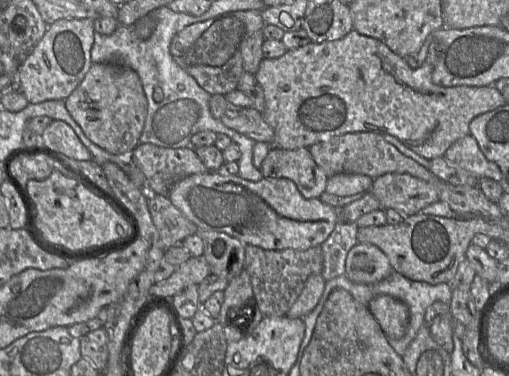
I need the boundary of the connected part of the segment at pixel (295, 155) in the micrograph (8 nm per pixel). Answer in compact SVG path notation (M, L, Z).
M271 147L260 168L265 178L287 178L293 181L306 199L320 198L325 192L328 177L316 164L308 148L286 150Z

